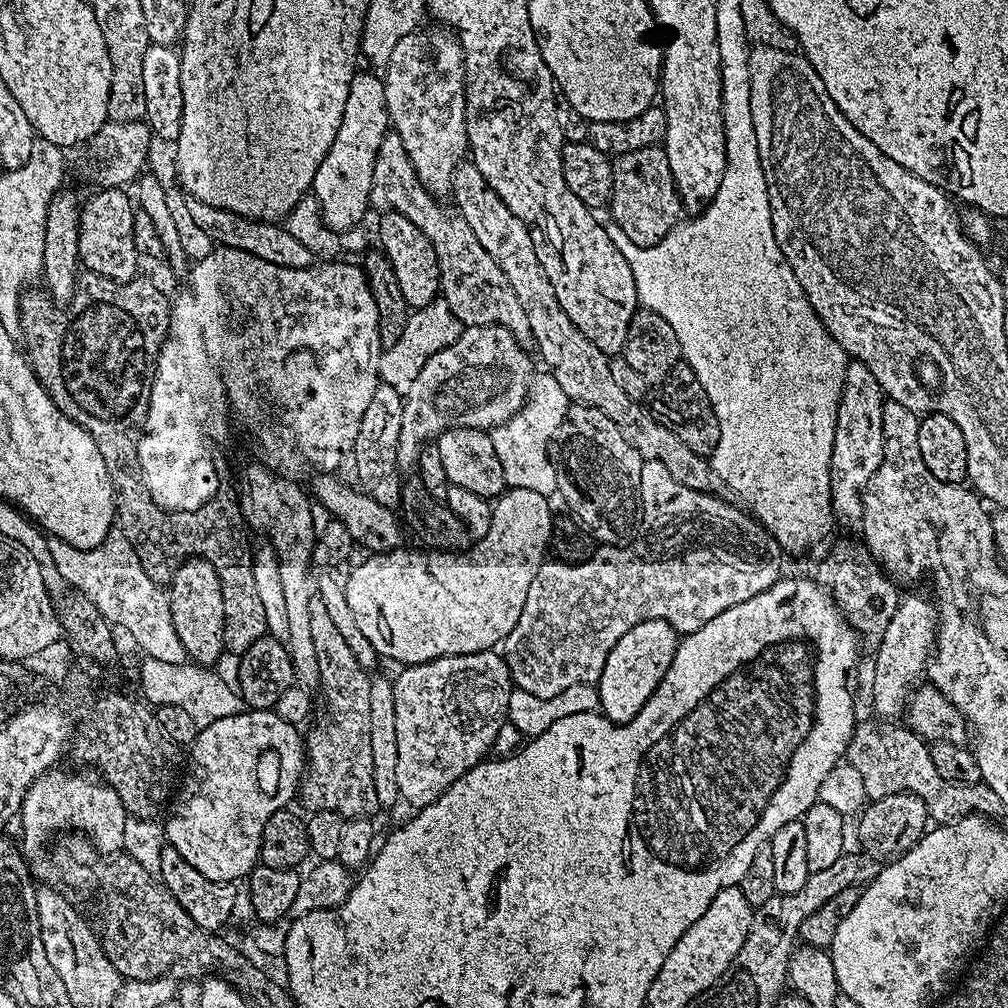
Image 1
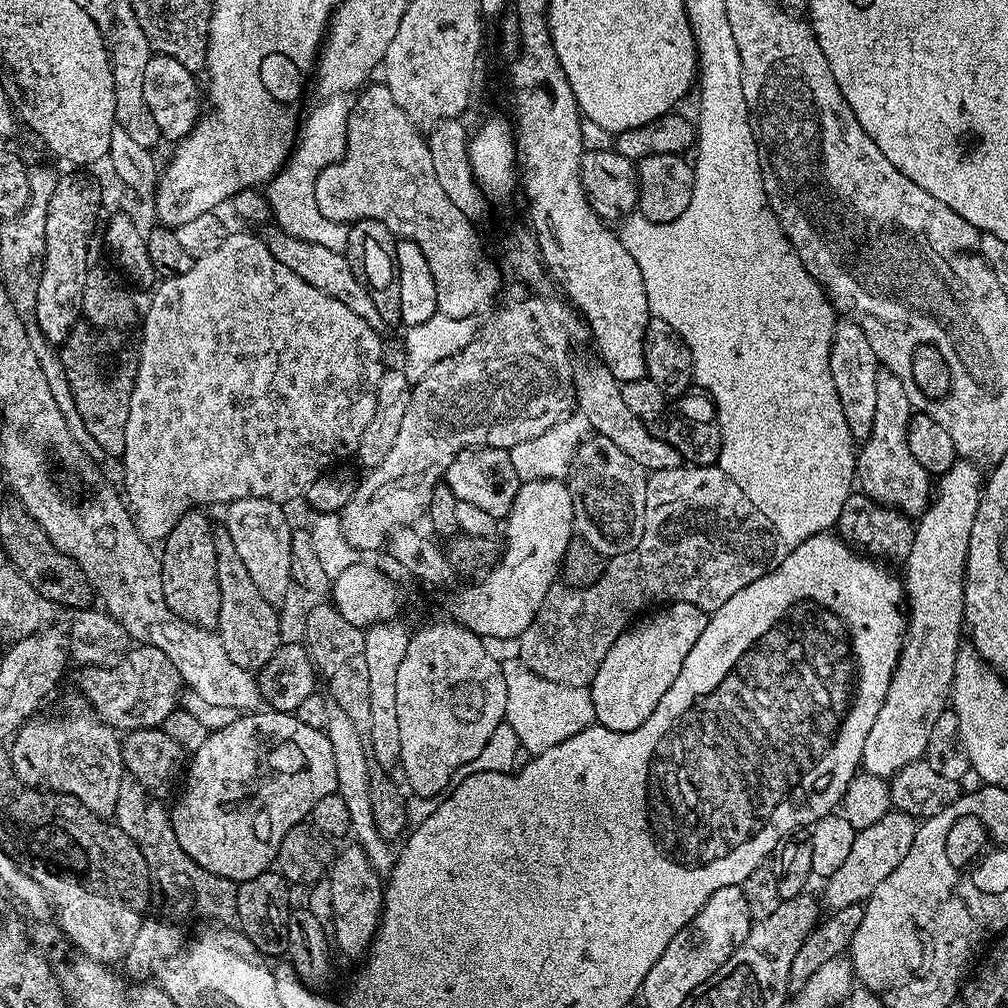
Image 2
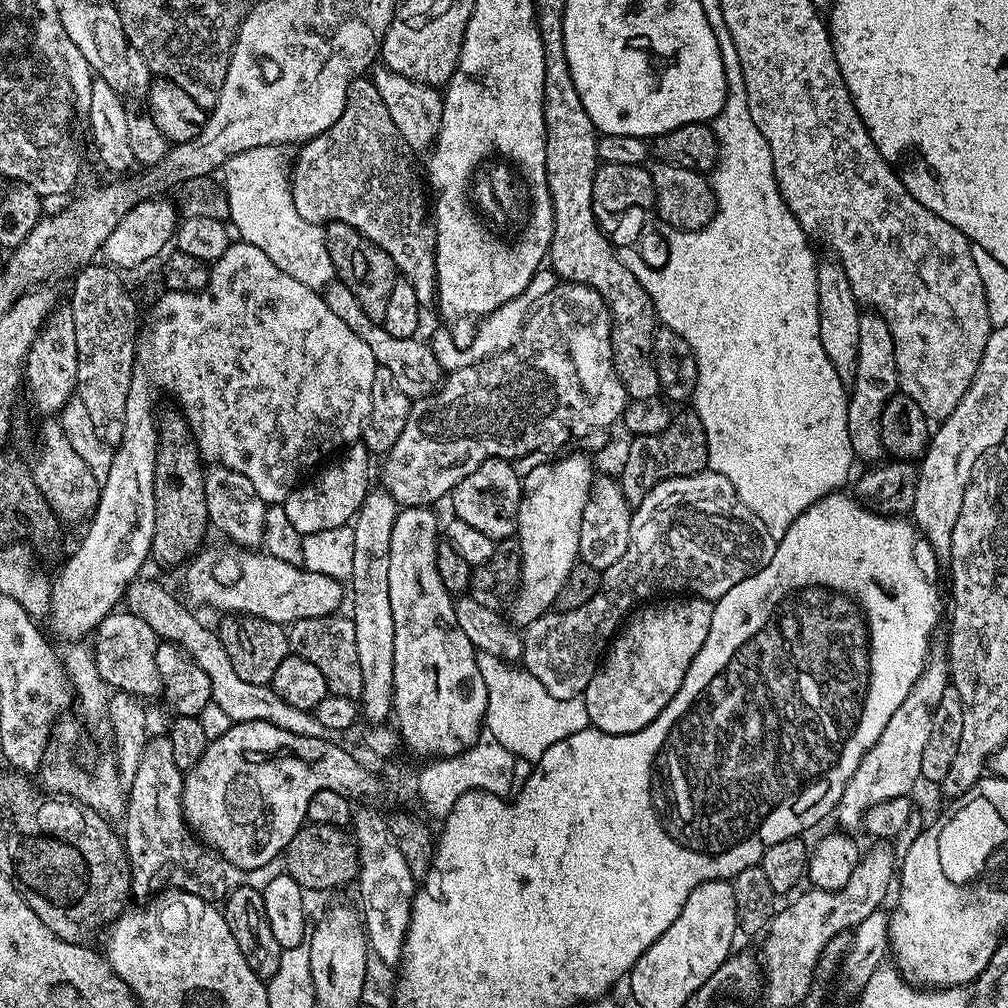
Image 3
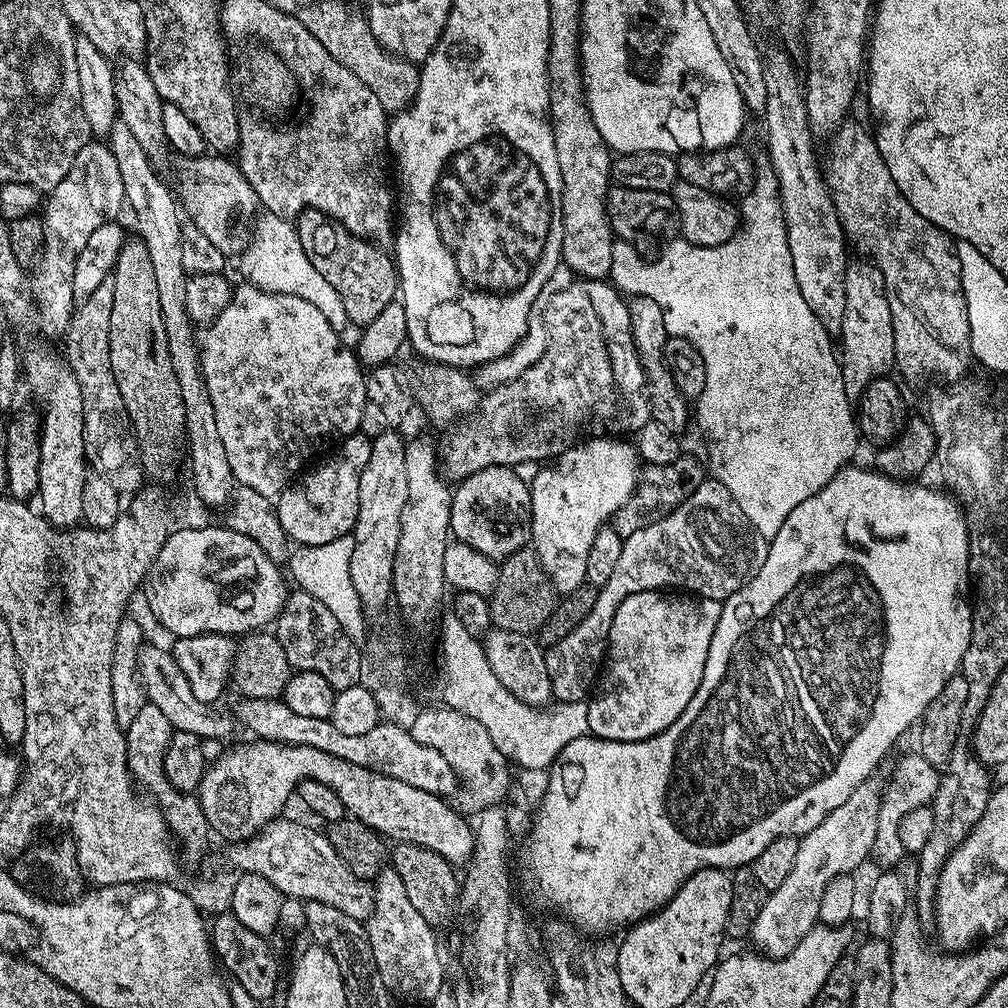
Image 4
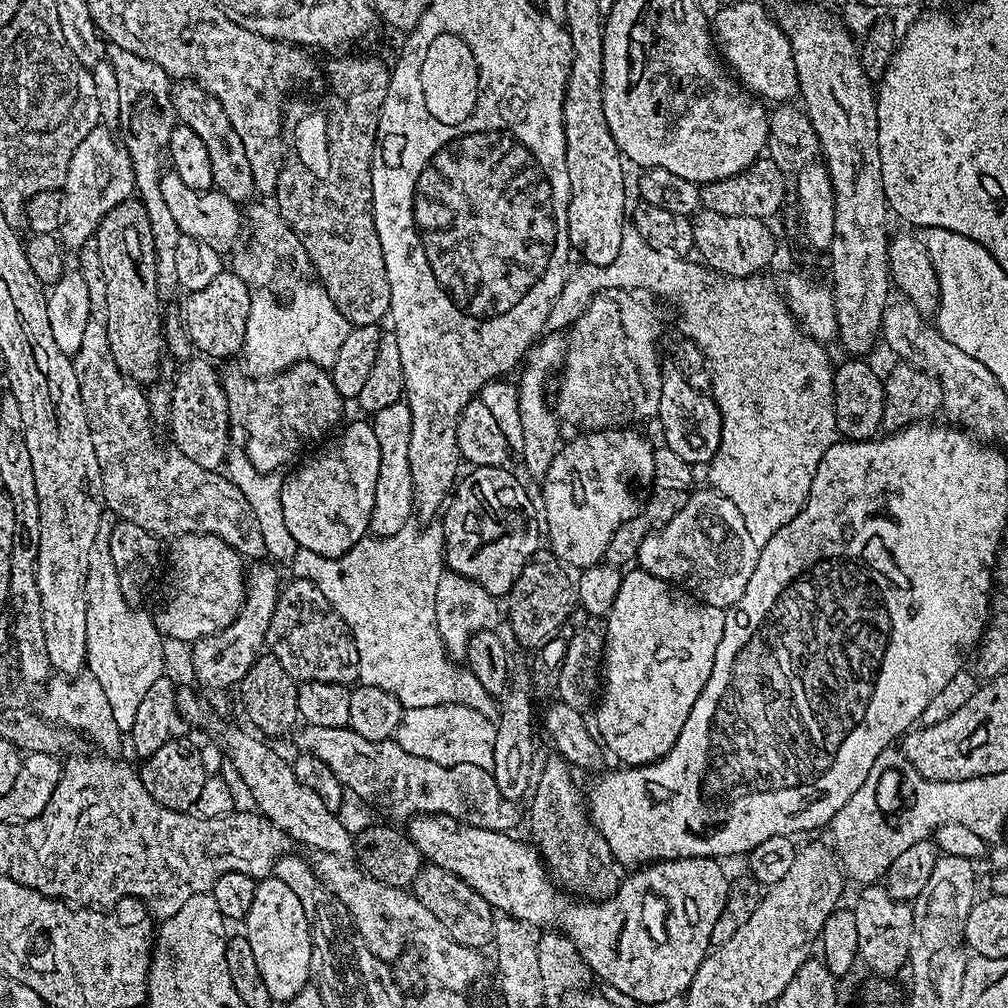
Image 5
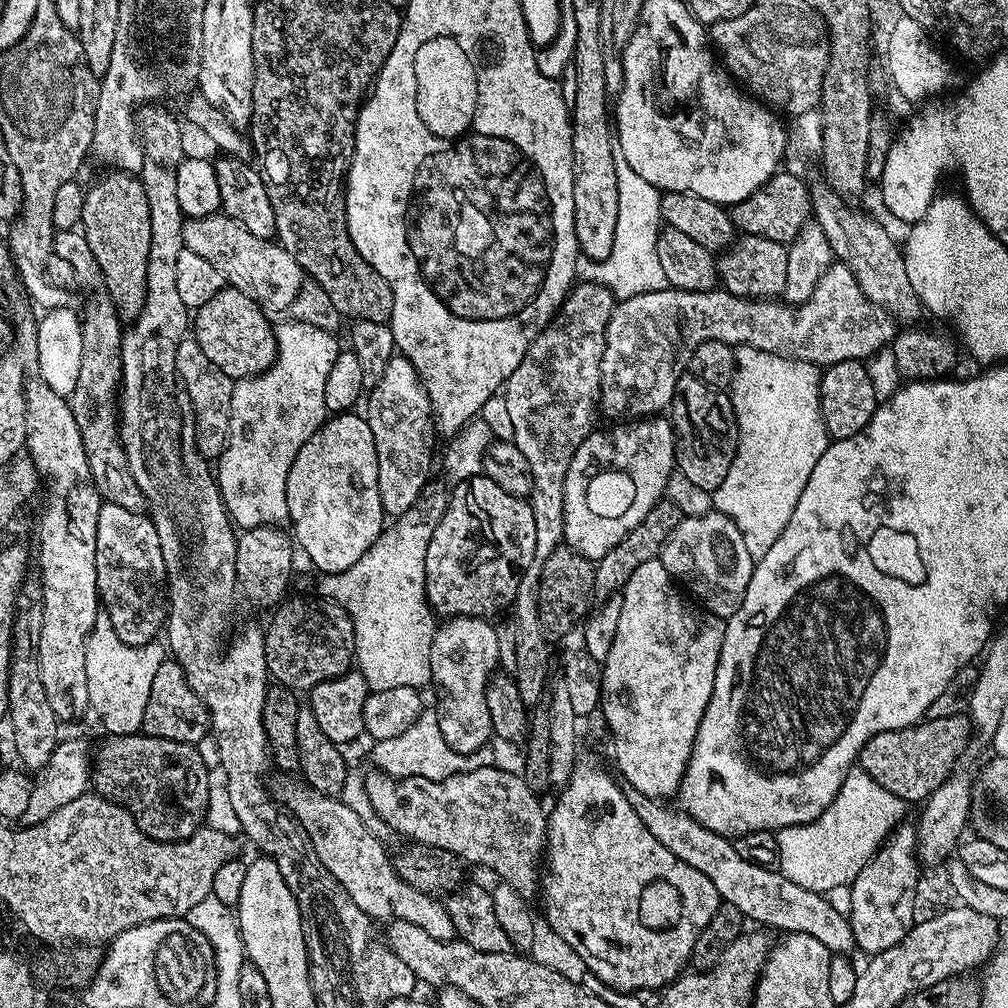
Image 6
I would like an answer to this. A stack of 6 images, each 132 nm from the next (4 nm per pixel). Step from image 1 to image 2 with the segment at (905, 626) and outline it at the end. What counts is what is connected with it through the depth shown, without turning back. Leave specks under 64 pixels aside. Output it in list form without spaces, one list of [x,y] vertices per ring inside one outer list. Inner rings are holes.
[[[958,462],[954,466],[950,466],[950,470],[946,470],[939,477],[938,483],[934,488],[934,495],[931,497],[930,503],[927,508],[924,509],[923,512],[920,513],[918,519],[915,521],[914,527],[916,533],[914,534],[914,546],[910,546],[910,554],[908,555],[907,560],[904,561],[902,565],[902,583],[904,586],[904,594],[906,597],[906,635],[904,637],[904,643],[900,649],[900,657],[896,659],[896,669],[892,671],[892,681],[890,682],[890,686],[886,690],[886,698],[882,702],[882,710],[878,710],[878,714],[874,718],[874,726],[870,726],[870,734],[866,734],[866,746],[862,750],[862,758],[860,759],[863,771],[869,772],[872,776],[882,776],[885,778],[891,778],[896,775],[898,770],[902,770],[902,766],[906,766],[910,762],[914,762],[915,760],[921,759],[924,755],[924,751],[926,750],[926,742],[930,742],[930,730],[934,726],[934,722],[938,722],[938,714],[942,714],[946,711],[950,704],[950,697],[952,694],[952,679],[954,678],[954,666],[956,665],[956,656],[959,654],[960,649],[962,647],[962,641],[960,641],[960,632],[962,636],[962,629],[965,627],[964,623],[964,567],[966,566],[966,562],[968,561],[968,547],[970,546],[970,530],[974,530],[974,514],[978,510],[978,502],[980,501],[980,494],[982,491],[982,472],[980,476],[980,472],[975,463],[972,462]]]

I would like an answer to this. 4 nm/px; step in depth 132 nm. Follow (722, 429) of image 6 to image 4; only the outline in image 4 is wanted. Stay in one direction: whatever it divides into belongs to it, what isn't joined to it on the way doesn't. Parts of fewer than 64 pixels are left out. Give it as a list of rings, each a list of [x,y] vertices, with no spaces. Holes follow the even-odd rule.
[[[649,296],[631,297],[627,305],[632,323],[632,341],[644,371],[651,419],[667,428],[681,430],[680,428],[687,426],[688,420],[690,424],[690,400],[680,393],[678,386],[674,386],[674,378],[670,378],[670,370],[666,370],[664,347],[669,335],[666,322],[662,322],[662,310],[658,302],[654,302]]]

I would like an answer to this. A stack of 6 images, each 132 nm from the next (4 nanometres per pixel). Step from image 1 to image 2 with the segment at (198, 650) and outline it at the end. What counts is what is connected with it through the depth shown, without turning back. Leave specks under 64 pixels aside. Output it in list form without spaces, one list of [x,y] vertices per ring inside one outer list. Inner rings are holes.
[[[189,510],[178,518],[170,534],[162,542],[163,550],[159,553],[161,564],[162,591],[166,598],[166,606],[186,622],[198,625],[199,628],[215,629],[221,623],[220,610],[220,571],[216,565],[216,537],[214,527],[203,516],[203,511]]]

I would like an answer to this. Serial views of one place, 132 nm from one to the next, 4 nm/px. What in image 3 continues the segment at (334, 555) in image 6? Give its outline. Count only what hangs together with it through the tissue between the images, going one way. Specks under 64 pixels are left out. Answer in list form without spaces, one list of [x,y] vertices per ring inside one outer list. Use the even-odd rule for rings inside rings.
[[[363,442],[350,444],[336,459],[331,461],[333,464],[329,468],[321,467],[315,473],[317,476],[313,480],[305,479],[303,483],[293,488],[292,493],[284,500],[282,507],[286,518],[290,518],[290,525],[294,526],[295,530],[298,530],[303,537],[322,530],[344,528],[359,512],[362,502],[368,497],[370,491],[370,485],[368,485],[368,460],[370,461],[368,447]]]

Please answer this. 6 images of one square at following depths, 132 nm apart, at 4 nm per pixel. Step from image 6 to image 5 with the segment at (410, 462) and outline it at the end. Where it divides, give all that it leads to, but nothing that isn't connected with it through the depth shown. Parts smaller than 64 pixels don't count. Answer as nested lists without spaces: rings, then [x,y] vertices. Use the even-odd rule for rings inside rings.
[[[401,402],[378,410],[370,423],[378,438],[378,486],[374,486],[374,508],[368,523],[371,535],[389,536],[409,523],[414,516],[412,502],[412,479],[410,478],[410,410],[407,403]]]

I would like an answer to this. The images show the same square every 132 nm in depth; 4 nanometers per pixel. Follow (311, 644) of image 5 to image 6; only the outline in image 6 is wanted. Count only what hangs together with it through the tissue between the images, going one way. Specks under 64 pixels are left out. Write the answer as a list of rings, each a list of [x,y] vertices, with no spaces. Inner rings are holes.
[[[292,594],[280,600],[274,611],[272,621],[266,624],[262,658],[268,667],[269,677],[277,685],[304,694],[330,678],[338,678],[353,667],[356,639],[352,619],[342,605],[316,594]]]

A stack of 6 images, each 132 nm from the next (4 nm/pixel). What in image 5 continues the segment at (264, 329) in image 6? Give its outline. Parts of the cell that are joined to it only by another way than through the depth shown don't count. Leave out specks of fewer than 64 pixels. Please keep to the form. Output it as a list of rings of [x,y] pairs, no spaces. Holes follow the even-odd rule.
[[[231,270],[220,271],[218,278],[213,278],[203,290],[187,293],[183,297],[184,305],[178,312],[189,338],[192,339],[193,349],[208,358],[228,356],[231,352],[239,353],[244,347],[252,297],[248,284]]]

